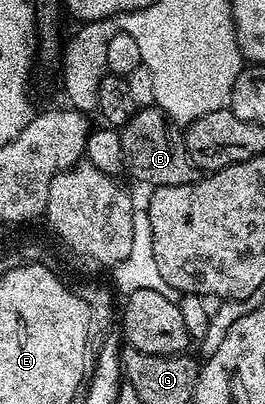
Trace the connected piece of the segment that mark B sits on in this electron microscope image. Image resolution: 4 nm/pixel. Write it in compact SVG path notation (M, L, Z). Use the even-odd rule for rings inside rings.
M158 107L139 108L129 123L122 125L119 132L126 175L131 175L143 184L151 184L152 189L190 184L196 179L197 169L187 159L184 137L180 133L178 136L174 130L176 131L172 121Z

